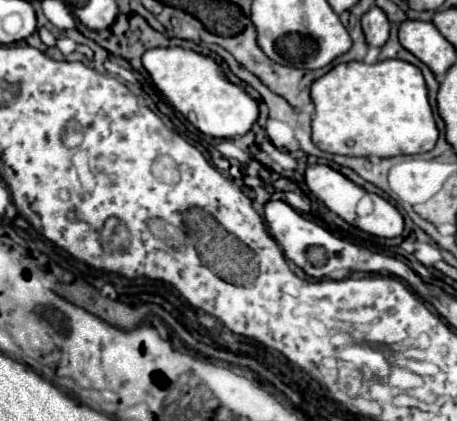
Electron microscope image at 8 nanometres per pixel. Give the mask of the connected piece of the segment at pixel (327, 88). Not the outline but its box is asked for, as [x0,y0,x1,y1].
[312,59,438,157]

